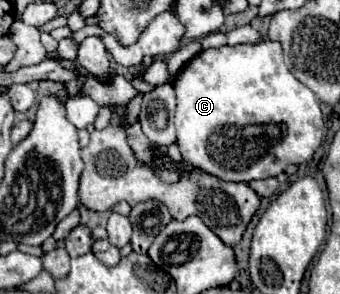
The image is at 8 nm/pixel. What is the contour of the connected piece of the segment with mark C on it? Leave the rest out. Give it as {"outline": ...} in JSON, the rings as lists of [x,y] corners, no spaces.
{"outline":[[[264,37],[260,43],[254,43],[254,45],[224,45],[224,47],[218,47],[218,49],[206,49],[202,53],[198,53],[188,65],[184,65],[184,69],[176,75],[174,79],[174,91],[176,91],[176,101],[178,101],[178,107],[176,107],[176,117],[174,117],[174,125],[176,125],[176,131],[178,131],[178,147],[180,147],[180,153],[182,153],[182,159],[188,161],[190,165],[210,173],[210,175],[216,175],[224,181],[254,181],[254,179],[266,179],[266,177],[276,177],[280,175],[288,165],[300,165],[304,161],[310,161],[314,151],[320,147],[322,143],[322,135],[324,135],[324,119],[322,119],[322,111],[320,111],[320,101],[316,99],[314,91],[308,89],[304,83],[300,83],[284,65],[284,59],[282,59],[282,45],[278,41],[272,41],[268,37]]]}

